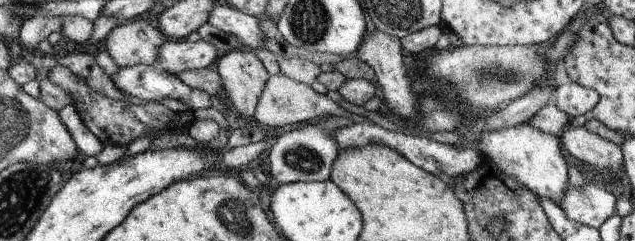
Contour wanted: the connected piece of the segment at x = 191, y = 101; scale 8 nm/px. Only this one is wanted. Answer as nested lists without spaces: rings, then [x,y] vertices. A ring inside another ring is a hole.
[[[135,64],[121,68],[111,78],[111,84],[147,102],[172,97],[187,103],[193,111],[211,107],[211,96],[207,92],[189,87],[157,65]]]

